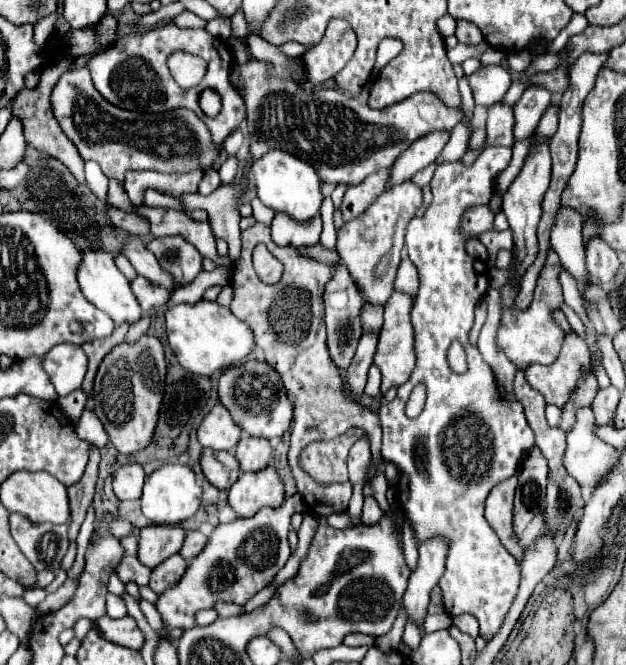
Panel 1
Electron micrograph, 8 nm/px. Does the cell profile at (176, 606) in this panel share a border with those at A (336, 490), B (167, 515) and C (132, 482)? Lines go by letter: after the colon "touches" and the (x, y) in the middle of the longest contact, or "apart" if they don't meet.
A: touches (304, 501)
B: apart
C: apart

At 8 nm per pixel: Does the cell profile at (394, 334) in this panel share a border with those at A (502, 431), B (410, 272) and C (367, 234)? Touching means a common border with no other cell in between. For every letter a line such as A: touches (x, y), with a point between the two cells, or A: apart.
A: touches (413, 345)
B: touches (404, 292)
C: touches (389, 297)

